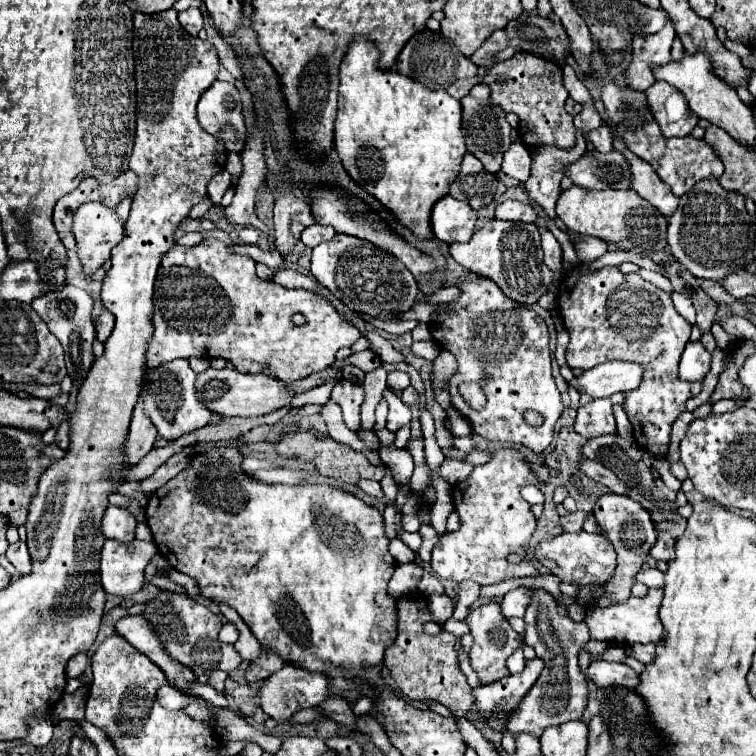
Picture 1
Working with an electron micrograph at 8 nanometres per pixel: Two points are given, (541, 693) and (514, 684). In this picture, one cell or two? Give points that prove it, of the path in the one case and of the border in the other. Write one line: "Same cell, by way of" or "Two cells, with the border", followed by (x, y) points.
Two cells, with the border (513, 713), (521, 704), (524, 696), (529, 693), (530, 688), (533, 688), (537, 679), (539, 679), (544, 665)

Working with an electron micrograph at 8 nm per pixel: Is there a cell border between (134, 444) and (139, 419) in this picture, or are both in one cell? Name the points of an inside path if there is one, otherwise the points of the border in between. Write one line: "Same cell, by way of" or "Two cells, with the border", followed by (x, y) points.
Same cell, by way of (137, 432)

